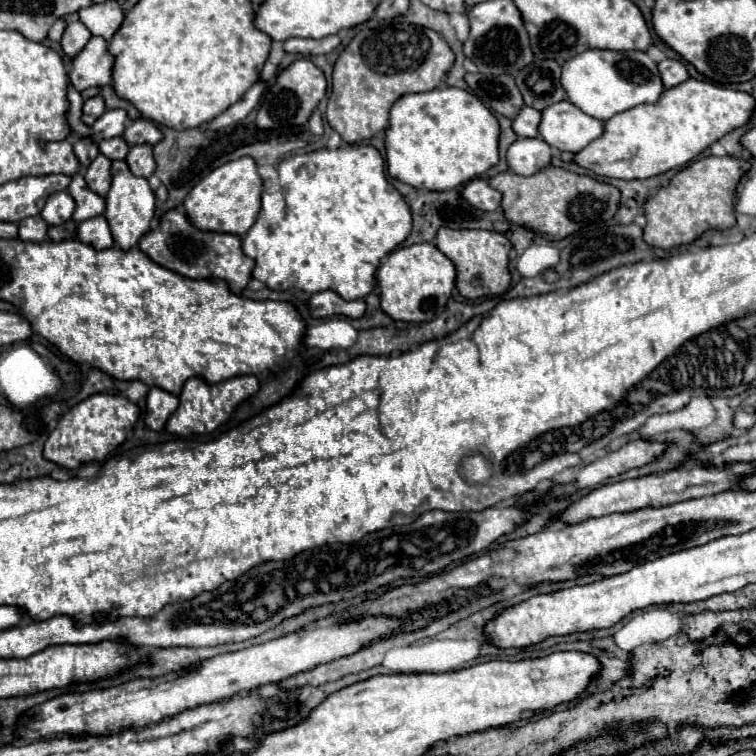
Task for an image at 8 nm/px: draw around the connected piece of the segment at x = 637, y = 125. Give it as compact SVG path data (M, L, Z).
M687 79L677 87L665 89L657 103L637 105L607 119L603 135L575 153L573 161L603 177L647 179L687 165L725 133L745 125L753 107L755 99L747 93L708 80Z

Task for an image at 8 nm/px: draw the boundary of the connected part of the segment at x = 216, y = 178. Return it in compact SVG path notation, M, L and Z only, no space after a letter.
M241 157L235 161L229 161L217 169L213 169L209 175L205 175L185 197L183 207L187 219L201 231L215 231L215 233L231 233L237 237L243 237L247 229L257 219L257 213L261 209L261 177L257 173L257 165L251 157Z

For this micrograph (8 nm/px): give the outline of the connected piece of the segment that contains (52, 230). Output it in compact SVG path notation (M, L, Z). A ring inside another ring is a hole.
M67 223L67 225L57 225L57 227L49 227L49 239L51 241L63 241L63 239L73 239L75 237L75 225Z

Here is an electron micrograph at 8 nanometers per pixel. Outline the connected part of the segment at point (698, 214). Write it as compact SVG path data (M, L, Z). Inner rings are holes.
M701 157L697 161L693 161L691 165L687 165L685 169L677 171L673 175L673 179L669 181L667 187L661 187L655 195L651 195L645 201L645 219L647 225L643 227L643 239L647 245L653 247L661 247L661 249L673 249L685 243L691 243L695 237L699 237L701 233L709 231L709 229L729 229L735 225L735 217L733 217L733 195L737 189L737 183L741 179L741 175L749 171L749 163L737 157Z

